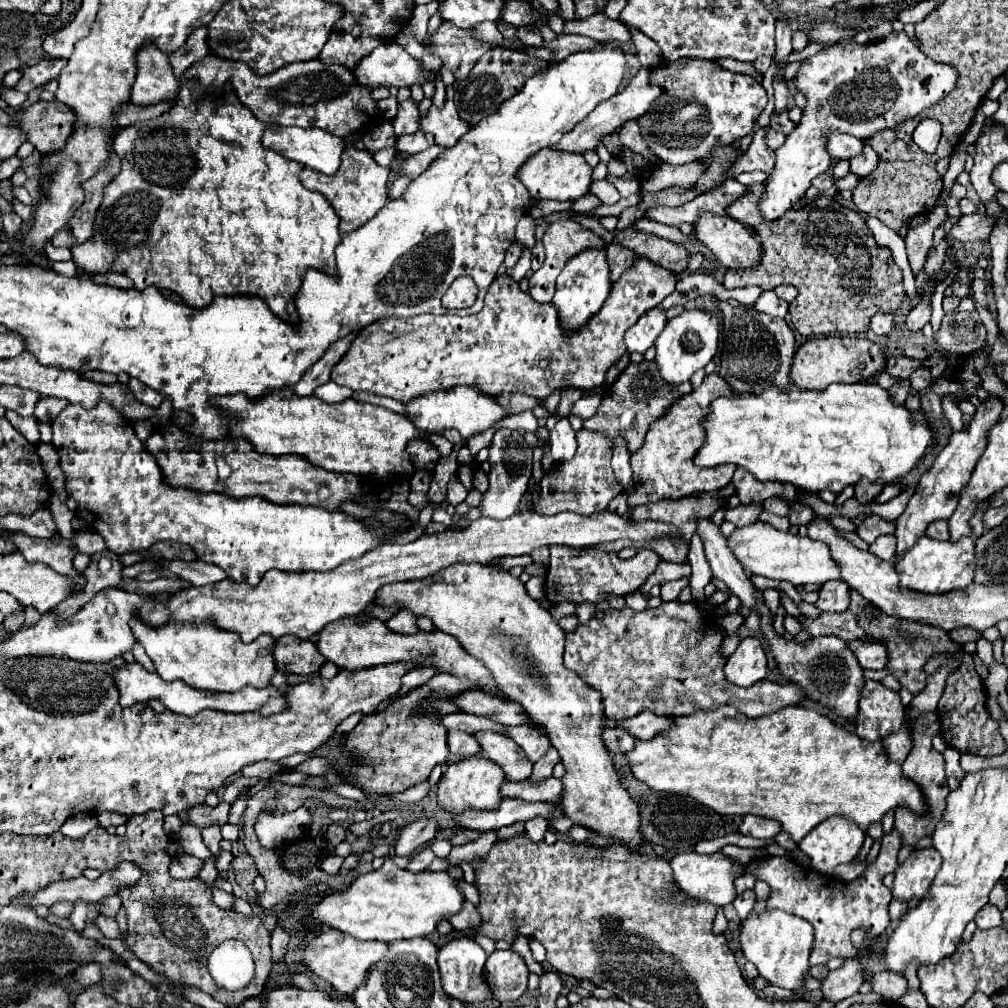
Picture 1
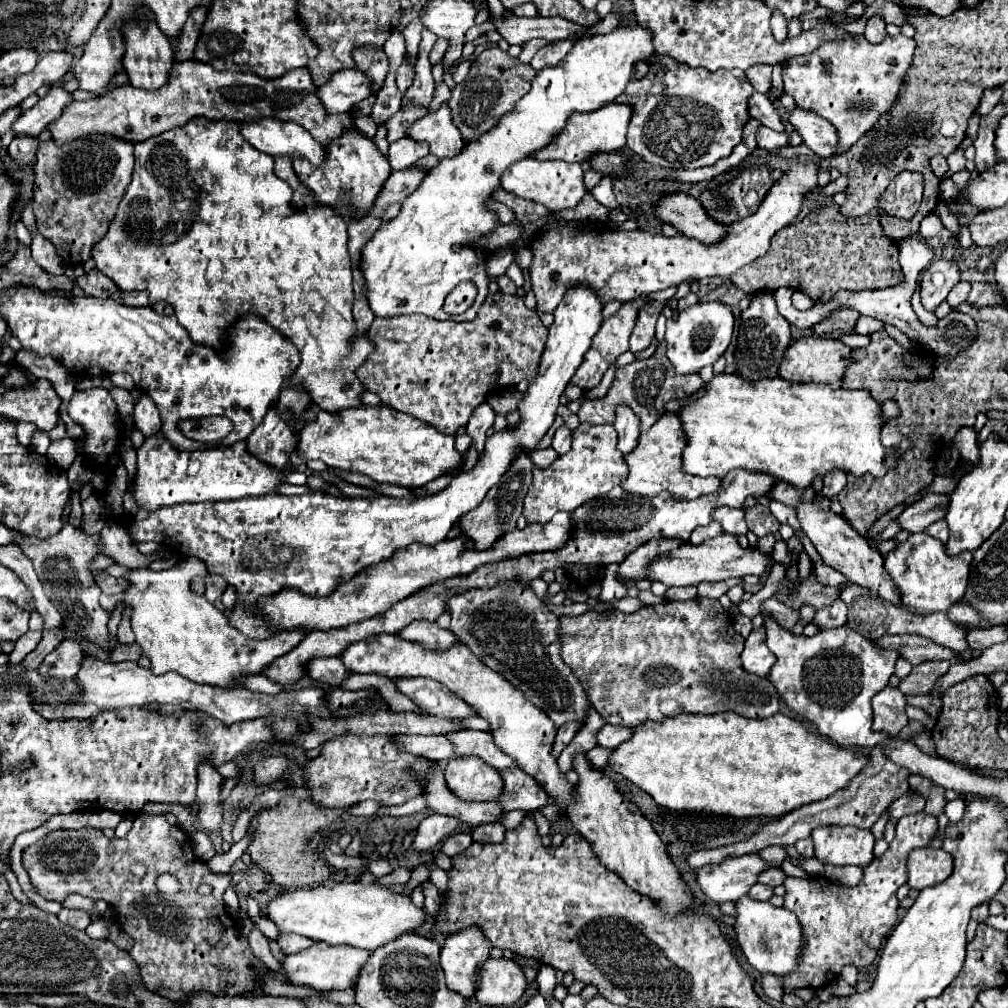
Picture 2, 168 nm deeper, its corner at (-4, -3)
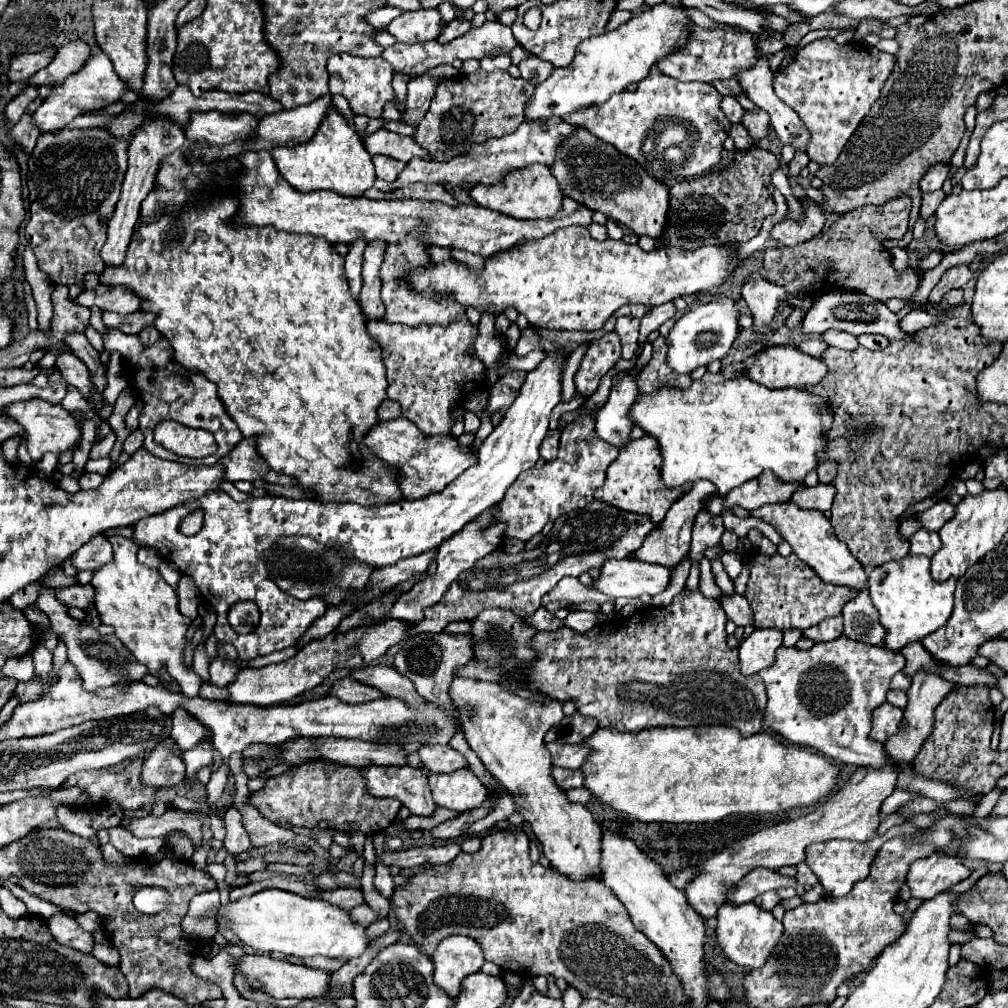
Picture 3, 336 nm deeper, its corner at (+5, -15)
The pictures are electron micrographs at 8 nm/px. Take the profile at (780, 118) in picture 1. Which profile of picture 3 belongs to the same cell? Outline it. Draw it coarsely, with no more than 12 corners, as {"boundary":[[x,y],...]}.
{"boundary":[[724,96],[722,112],[732,124],[742,122],[744,108],[734,96]]}

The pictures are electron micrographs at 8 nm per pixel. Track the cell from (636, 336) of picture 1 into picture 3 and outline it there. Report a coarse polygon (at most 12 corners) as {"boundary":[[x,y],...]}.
{"boundary":[[618,318],[622,358],[630,360],[638,348],[638,318]]}

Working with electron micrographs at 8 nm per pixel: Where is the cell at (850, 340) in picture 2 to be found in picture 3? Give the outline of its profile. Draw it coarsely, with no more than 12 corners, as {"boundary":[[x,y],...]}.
{"boundary":[[820,338],[802,340],[796,346],[808,356],[822,356],[826,344]]}

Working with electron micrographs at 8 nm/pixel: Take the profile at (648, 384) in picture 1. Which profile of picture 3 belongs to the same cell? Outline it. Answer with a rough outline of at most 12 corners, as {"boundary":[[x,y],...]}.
{"boundary":[[654,340],[652,360],[638,378],[640,392],[688,388],[690,376],[668,368],[668,344]]}

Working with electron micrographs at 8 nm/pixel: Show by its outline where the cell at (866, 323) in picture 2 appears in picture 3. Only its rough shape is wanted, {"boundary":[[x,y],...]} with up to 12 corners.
{"boundary":[[840,330],[824,332],[828,346],[858,348],[856,336]]}

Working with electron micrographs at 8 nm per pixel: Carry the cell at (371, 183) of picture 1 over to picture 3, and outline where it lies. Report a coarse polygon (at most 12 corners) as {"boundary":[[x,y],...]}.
{"boundary":[[334,106],[312,140],[270,152],[300,192],[362,196],[376,180]]}

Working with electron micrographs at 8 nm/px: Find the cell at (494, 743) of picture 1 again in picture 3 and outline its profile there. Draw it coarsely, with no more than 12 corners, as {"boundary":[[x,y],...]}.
{"boundary":[[420,746],[428,772],[454,772],[466,766],[450,746]]}

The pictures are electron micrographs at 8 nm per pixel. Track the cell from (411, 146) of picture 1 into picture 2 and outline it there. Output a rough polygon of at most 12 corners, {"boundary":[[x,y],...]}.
{"boundary":[[405,136],[389,146],[393,170],[409,168],[427,154],[425,142]]}

